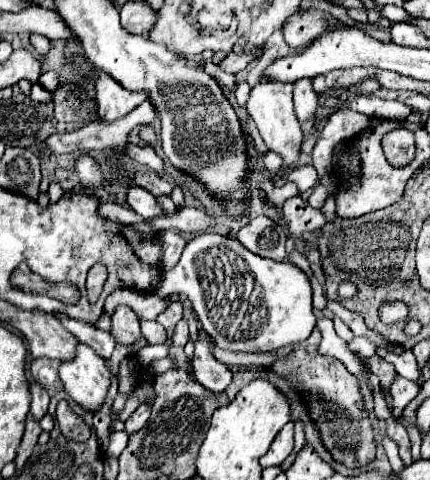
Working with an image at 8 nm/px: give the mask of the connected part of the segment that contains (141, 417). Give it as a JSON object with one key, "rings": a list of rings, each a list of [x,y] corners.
{"rings":[[[142,403],[142,405],[126,419],[126,431],[128,431],[128,433],[134,433],[134,431],[142,429],[142,427],[146,425],[148,417],[150,417],[150,403]]]}

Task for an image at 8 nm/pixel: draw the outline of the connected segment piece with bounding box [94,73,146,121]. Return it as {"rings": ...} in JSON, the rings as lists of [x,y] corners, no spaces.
{"rings":[[[100,73],[96,79],[96,101],[98,101],[98,119],[100,121],[114,121],[126,115],[130,109],[138,107],[146,95],[144,91],[128,91],[126,87],[120,87],[116,79],[110,75]]]}

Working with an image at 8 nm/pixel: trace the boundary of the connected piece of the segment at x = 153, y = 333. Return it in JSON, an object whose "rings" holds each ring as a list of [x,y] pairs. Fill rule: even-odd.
{"rings":[[[140,321],[140,331],[150,345],[160,345],[168,341],[166,329],[158,321]]]}

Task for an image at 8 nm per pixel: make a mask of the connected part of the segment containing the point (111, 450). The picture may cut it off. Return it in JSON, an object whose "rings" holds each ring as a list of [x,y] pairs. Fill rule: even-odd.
{"rings":[[[117,431],[110,435],[109,446],[106,455],[118,458],[122,451],[126,448],[129,435],[124,431]]]}

